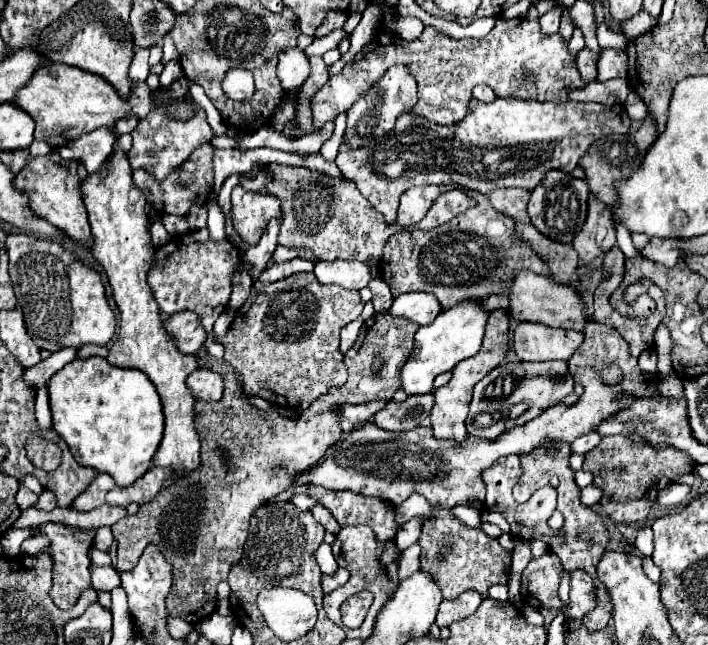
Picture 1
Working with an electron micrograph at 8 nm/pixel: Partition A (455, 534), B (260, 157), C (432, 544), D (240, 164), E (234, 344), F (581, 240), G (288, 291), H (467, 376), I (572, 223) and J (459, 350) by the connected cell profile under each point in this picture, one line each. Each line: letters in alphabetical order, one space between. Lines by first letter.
A C
B D
E G
F
H
I
J

